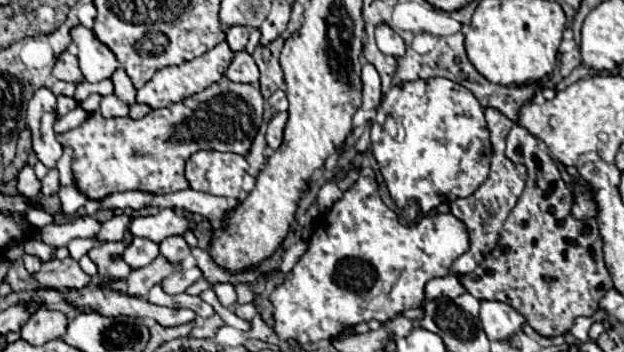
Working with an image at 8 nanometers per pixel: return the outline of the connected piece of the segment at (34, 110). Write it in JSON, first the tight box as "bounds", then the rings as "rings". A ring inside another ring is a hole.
{"bounds":[28,88,62,168],"rings":[[[38,88],[28,102],[28,128],[32,130],[32,146],[38,160],[48,168],[56,168],[56,162],[62,156],[62,144],[56,140],[52,130],[56,120],[54,108],[56,96],[50,88]]]}

